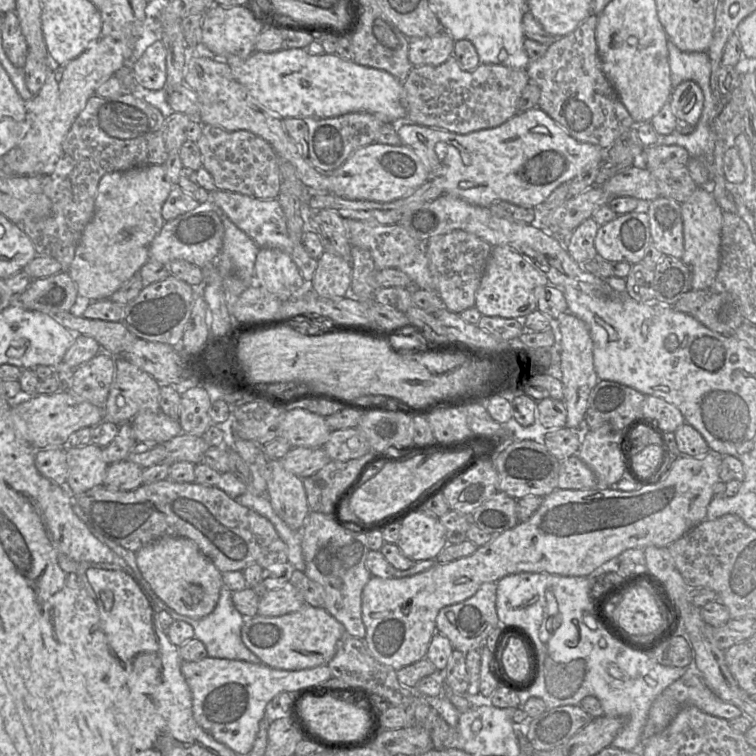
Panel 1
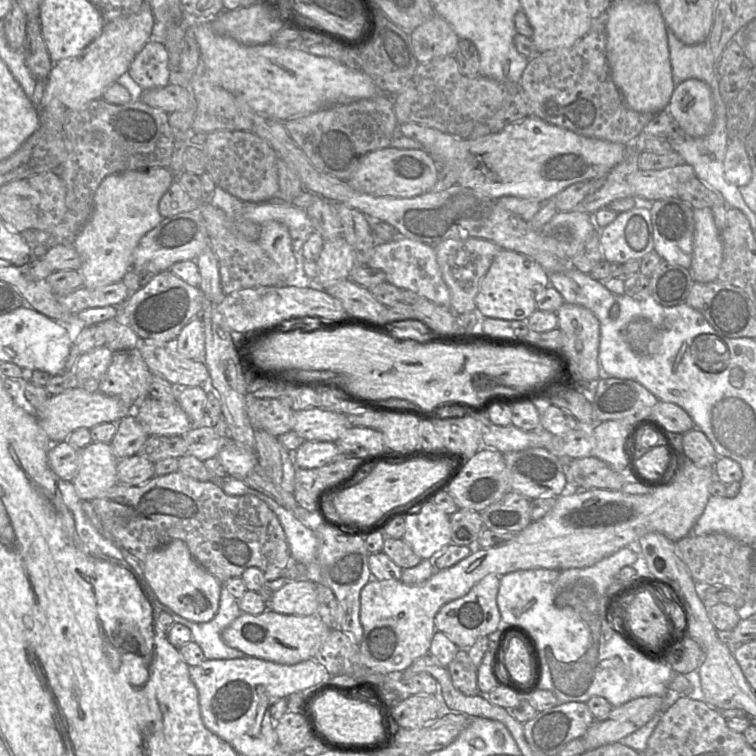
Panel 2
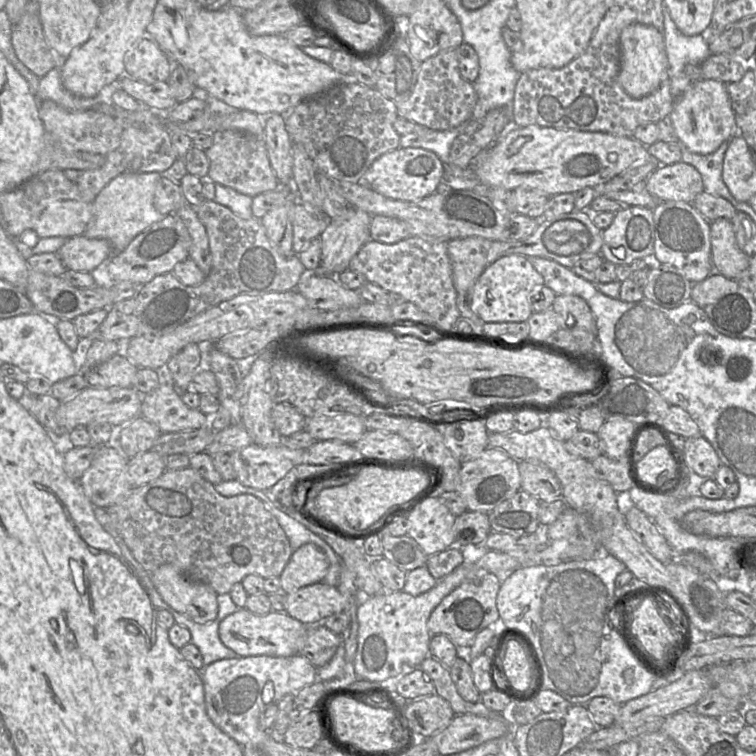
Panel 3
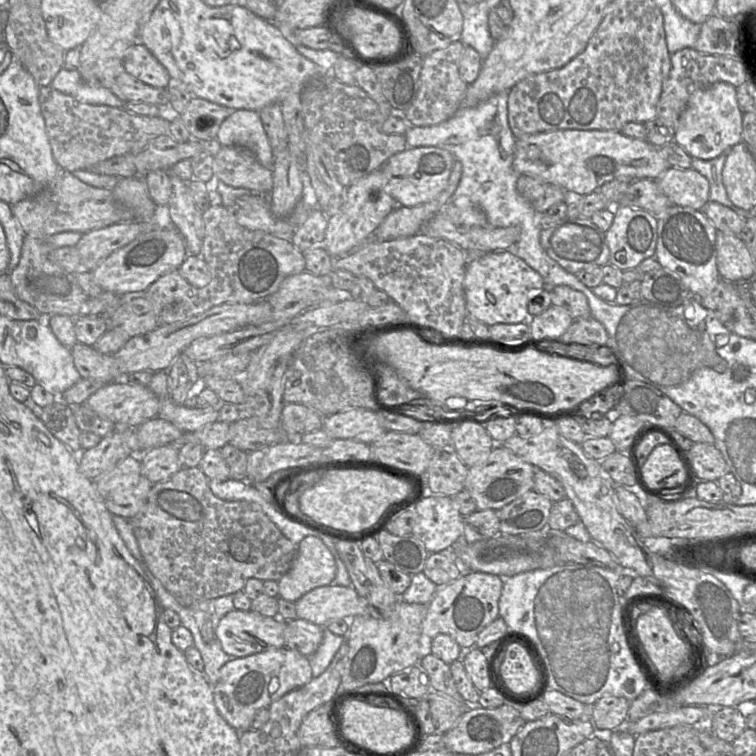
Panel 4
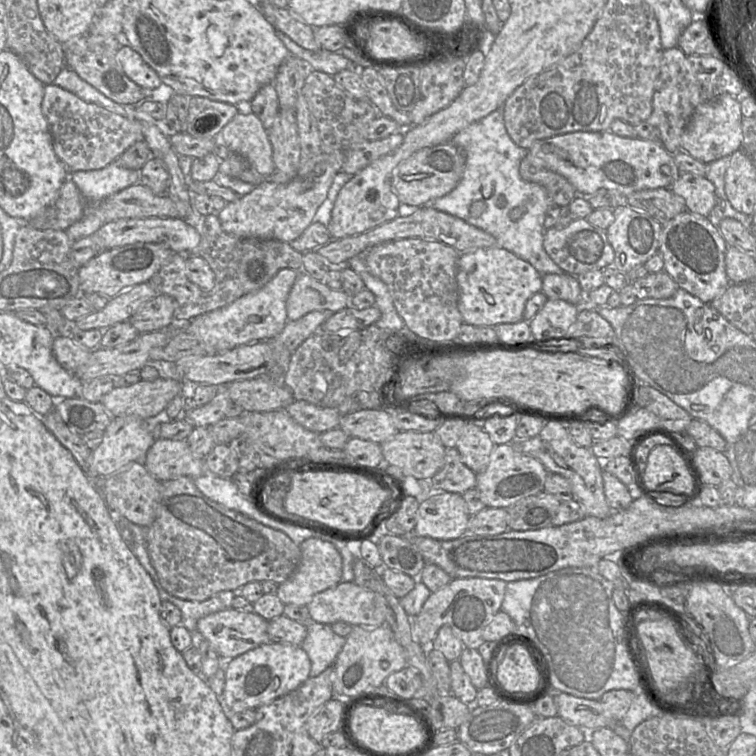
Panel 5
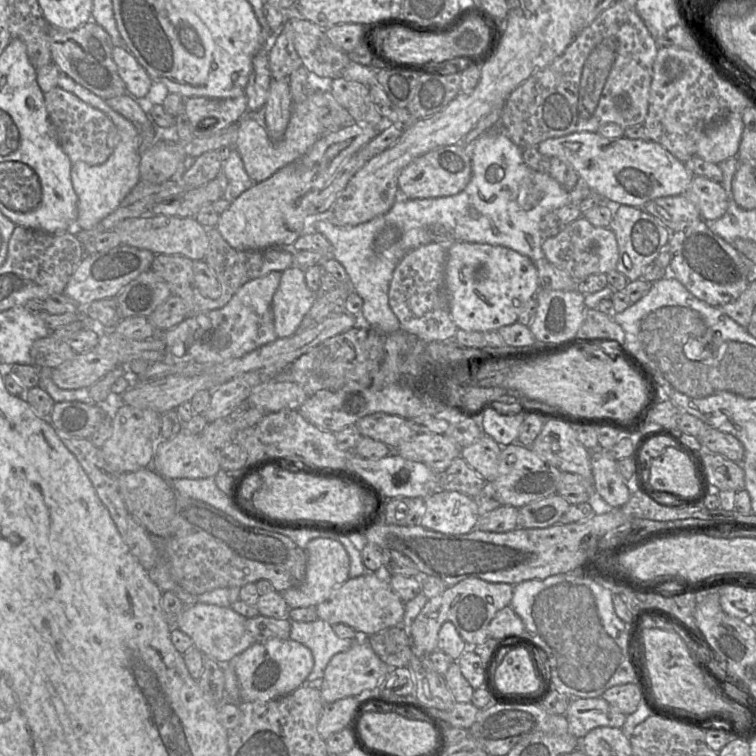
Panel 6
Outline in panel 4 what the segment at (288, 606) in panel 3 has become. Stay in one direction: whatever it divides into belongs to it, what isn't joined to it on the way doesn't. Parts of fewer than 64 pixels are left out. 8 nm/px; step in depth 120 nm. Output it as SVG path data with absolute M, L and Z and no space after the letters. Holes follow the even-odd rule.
M330 584L317 587L294 603L298 619L322 627L327 627L335 619L348 616L370 615L382 618L381 613L359 595L353 586Z

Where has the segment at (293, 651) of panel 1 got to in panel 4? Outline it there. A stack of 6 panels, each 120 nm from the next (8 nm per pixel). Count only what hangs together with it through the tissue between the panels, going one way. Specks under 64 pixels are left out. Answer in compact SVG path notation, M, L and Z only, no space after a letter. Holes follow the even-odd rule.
M234 609L225 614L215 627L215 637L221 642L222 649L232 657L246 657L270 649L285 647L285 621L263 616L252 610Z

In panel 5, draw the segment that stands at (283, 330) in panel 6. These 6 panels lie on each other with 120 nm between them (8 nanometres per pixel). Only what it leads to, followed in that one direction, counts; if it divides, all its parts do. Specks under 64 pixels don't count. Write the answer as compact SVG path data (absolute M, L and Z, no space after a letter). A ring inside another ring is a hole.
M299 270L286 300L287 319L295 321L313 311L335 313L349 305L350 297L343 290L333 290Z

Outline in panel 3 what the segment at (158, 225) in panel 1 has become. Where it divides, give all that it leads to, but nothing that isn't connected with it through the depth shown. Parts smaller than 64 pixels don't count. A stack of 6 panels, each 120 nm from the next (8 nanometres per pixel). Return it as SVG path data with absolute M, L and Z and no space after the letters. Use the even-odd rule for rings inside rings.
M125 172L112 179L93 201L93 217L82 235L107 240L113 254L125 250L138 234L164 217L153 204L155 188L161 177L158 172Z

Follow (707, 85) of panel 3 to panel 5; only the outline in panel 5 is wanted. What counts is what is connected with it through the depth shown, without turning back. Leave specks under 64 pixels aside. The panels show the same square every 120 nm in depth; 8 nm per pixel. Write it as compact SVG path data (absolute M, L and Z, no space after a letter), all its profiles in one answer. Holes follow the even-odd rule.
M723 94L715 101L699 104L681 136L680 150L704 164L731 156L742 147L742 120L740 102L730 94Z

